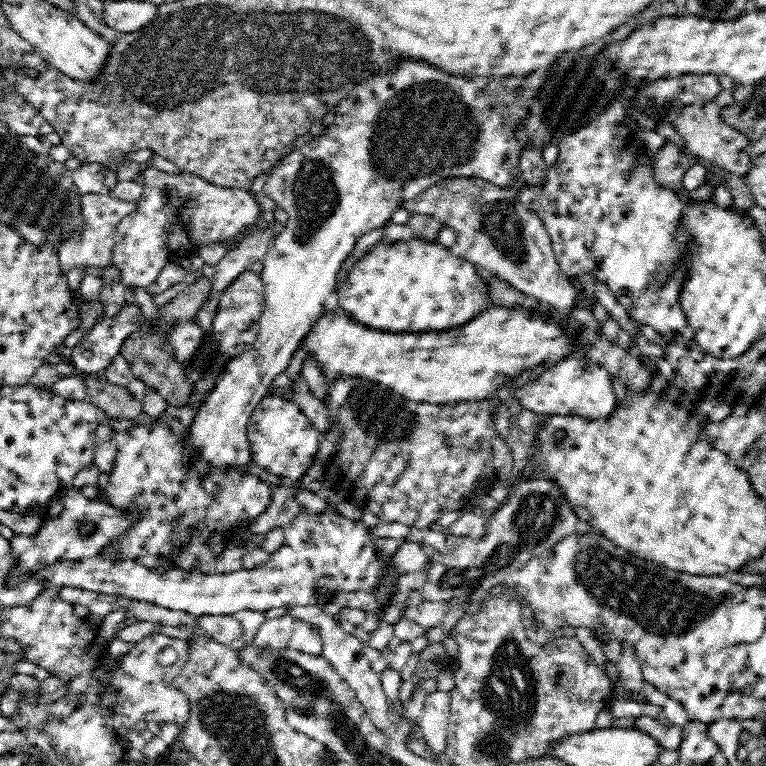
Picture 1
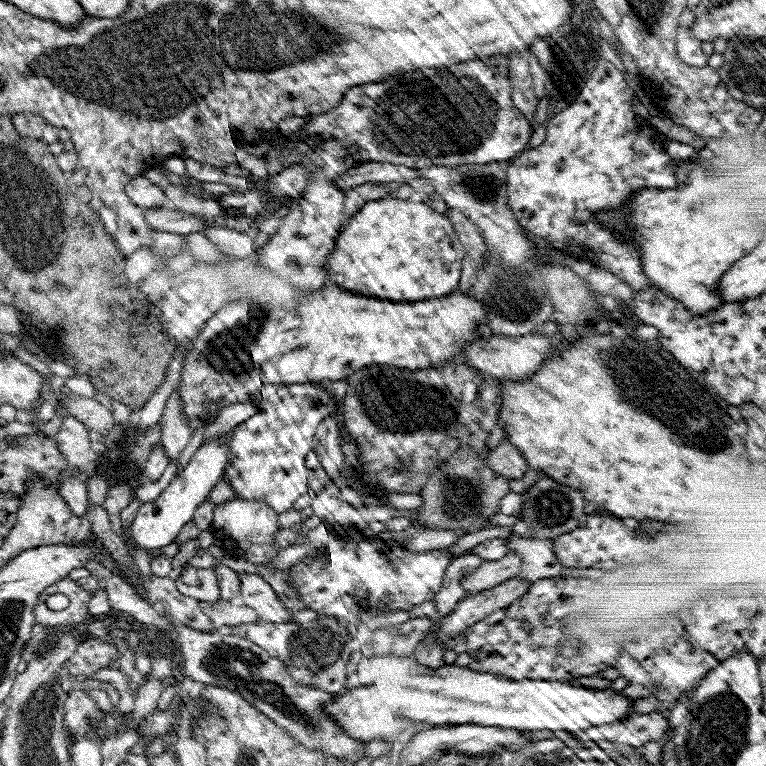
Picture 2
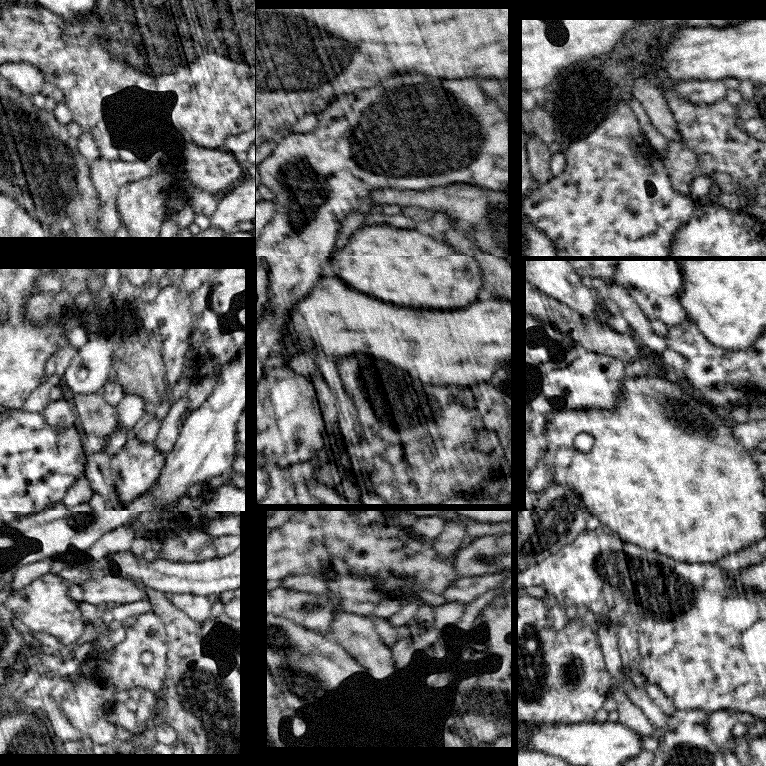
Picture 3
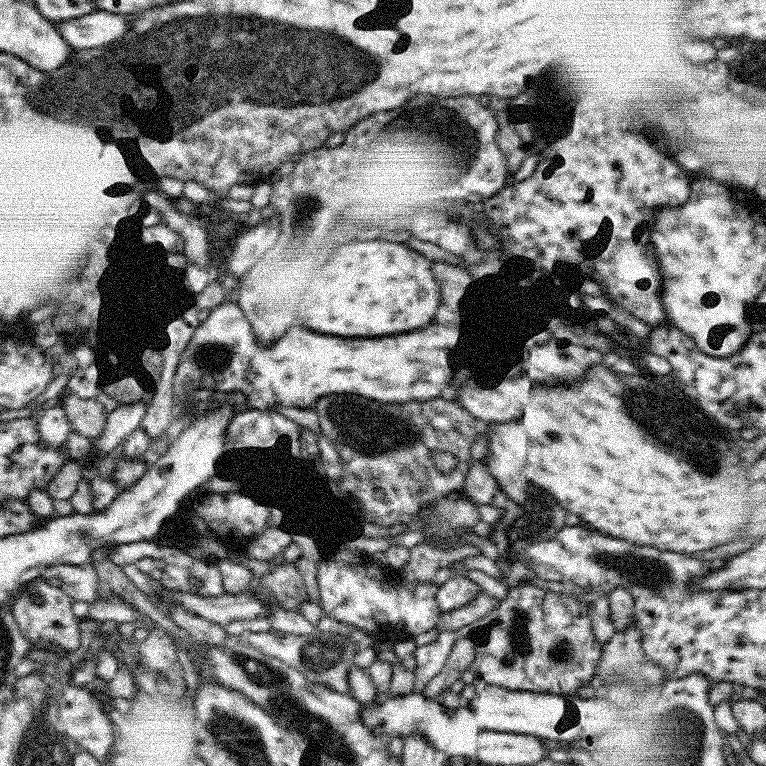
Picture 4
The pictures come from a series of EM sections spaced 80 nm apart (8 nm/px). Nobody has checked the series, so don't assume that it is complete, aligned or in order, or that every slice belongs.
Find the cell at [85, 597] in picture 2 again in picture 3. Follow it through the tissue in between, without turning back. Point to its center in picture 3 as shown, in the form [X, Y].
[44, 607]

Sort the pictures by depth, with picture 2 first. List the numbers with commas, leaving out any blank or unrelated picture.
2, 4, 3, 1

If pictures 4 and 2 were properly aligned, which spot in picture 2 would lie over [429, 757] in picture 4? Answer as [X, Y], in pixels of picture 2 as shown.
[411, 727]

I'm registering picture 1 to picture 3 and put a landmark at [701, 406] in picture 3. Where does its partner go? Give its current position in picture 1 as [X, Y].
[683, 406]

